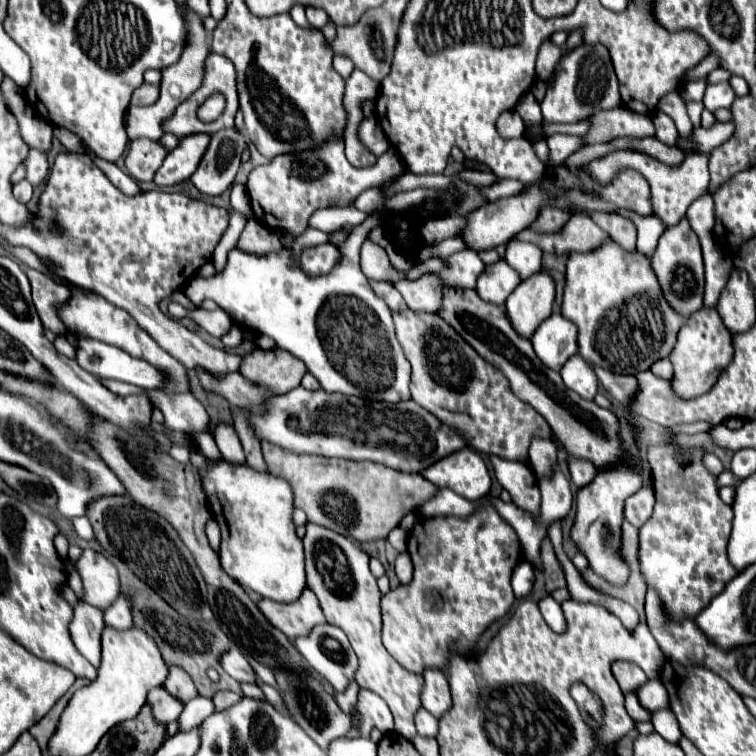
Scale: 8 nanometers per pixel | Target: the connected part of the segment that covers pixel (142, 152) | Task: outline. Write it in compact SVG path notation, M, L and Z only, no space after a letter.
M145 137L131 141L129 155L125 159L129 175L137 181L153 181L153 175L161 167L167 153L169 151L159 141L151 141Z

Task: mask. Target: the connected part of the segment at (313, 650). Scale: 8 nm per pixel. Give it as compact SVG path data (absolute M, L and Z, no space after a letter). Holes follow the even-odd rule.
M329 623L317 625L307 637L295 639L295 645L303 653L307 663L317 673L321 673L335 687L337 693L343 693L347 685L353 681L353 675L357 671L357 655L351 649L347 635L339 627L329 625ZM325 637L333 637L335 641L339 641L343 653L335 657L327 653L327 649L323 647Z

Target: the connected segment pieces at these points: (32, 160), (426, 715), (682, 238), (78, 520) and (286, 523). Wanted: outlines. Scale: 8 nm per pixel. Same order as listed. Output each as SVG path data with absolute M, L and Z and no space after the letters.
M31 149L29 157L23 161L27 167L27 179L31 181L33 187L37 187L49 173L49 163L47 163L47 155L39 149Z
M419 709L415 713L415 727L419 735L427 735L427 737L435 737L437 735L437 719L427 711L427 709Z
M685 217L661 235L659 245L653 253L651 265L655 269L655 275L659 277L663 295L667 297L667 301L671 301L671 305L675 305L675 309L679 309L679 313L683 313L683 317L689 317L691 313L695 313L703 307L705 277L703 277L701 245L699 245L699 237L695 235L695 231L691 229L691 225L687 223Z
M75 517L75 519L73 519L73 525L75 525L75 531L77 531L77 535L79 535L81 539L91 541L91 539L95 537L95 535L93 535L93 527L91 527L91 523L89 523L87 517Z
M197 449L191 451L189 461L199 471L207 505L221 527L219 559L223 571L261 597L281 603L297 601L305 589L305 559L293 523L291 485L283 477L257 471L247 463L235 465L225 459L211 463Z

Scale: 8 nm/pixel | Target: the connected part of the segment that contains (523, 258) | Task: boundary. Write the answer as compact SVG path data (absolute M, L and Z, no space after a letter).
M511 239L505 251L505 259L515 271L519 271L521 279L525 279L541 269L541 253L543 251L533 243Z

